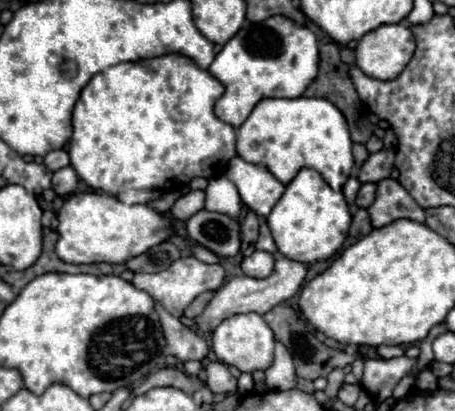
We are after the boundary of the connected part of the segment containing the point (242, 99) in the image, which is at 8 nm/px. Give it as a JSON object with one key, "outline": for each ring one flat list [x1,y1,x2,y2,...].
{"outline":[[271,16,259,24,245,22,209,66,211,76,225,86,223,96,215,102,215,116,239,128,259,100,303,96,305,88,317,76,317,64,319,44,309,28,283,16]]}

